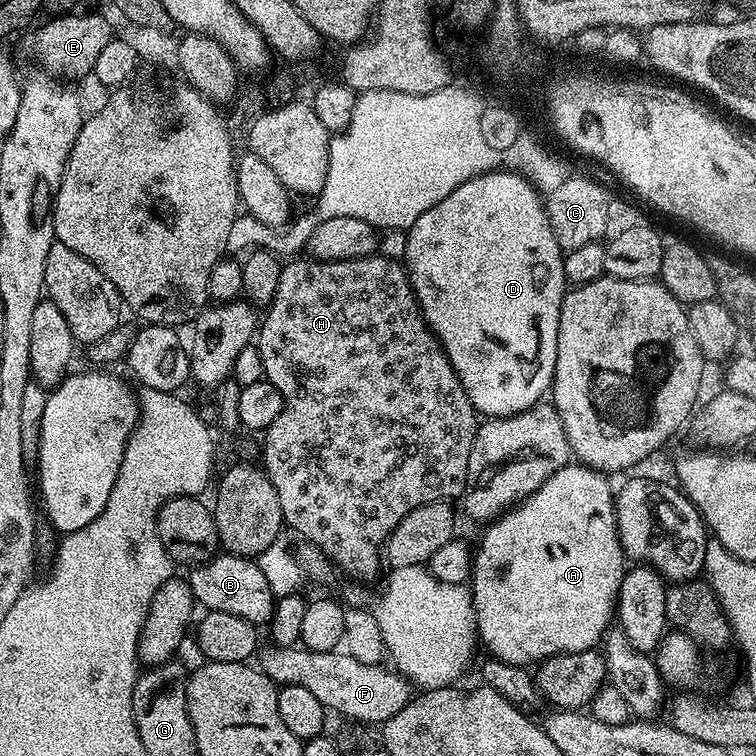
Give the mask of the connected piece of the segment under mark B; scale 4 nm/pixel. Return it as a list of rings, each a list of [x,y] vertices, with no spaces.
[[[217,554],[205,564],[195,565],[186,576],[195,603],[201,609],[226,614],[238,614],[257,626],[267,625],[272,619],[274,597],[259,563],[247,556]]]

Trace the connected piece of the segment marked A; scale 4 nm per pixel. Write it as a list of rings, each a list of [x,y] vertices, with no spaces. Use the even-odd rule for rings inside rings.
[[[570,462],[562,470],[558,470],[534,494],[520,501],[506,512],[501,512],[495,520],[487,525],[488,528],[480,536],[480,545],[475,545],[472,557],[472,574],[470,577],[470,591],[472,605],[476,611],[476,634],[481,645],[489,648],[495,659],[507,664],[521,666],[531,665],[531,660],[541,662],[550,656],[560,655],[563,652],[586,651],[595,649],[603,641],[609,631],[608,623],[617,615],[617,600],[619,587],[622,586],[626,571],[626,557],[624,547],[620,544],[618,530],[616,529],[616,502],[614,488],[608,485],[609,477],[595,468],[588,468],[579,462]]]

